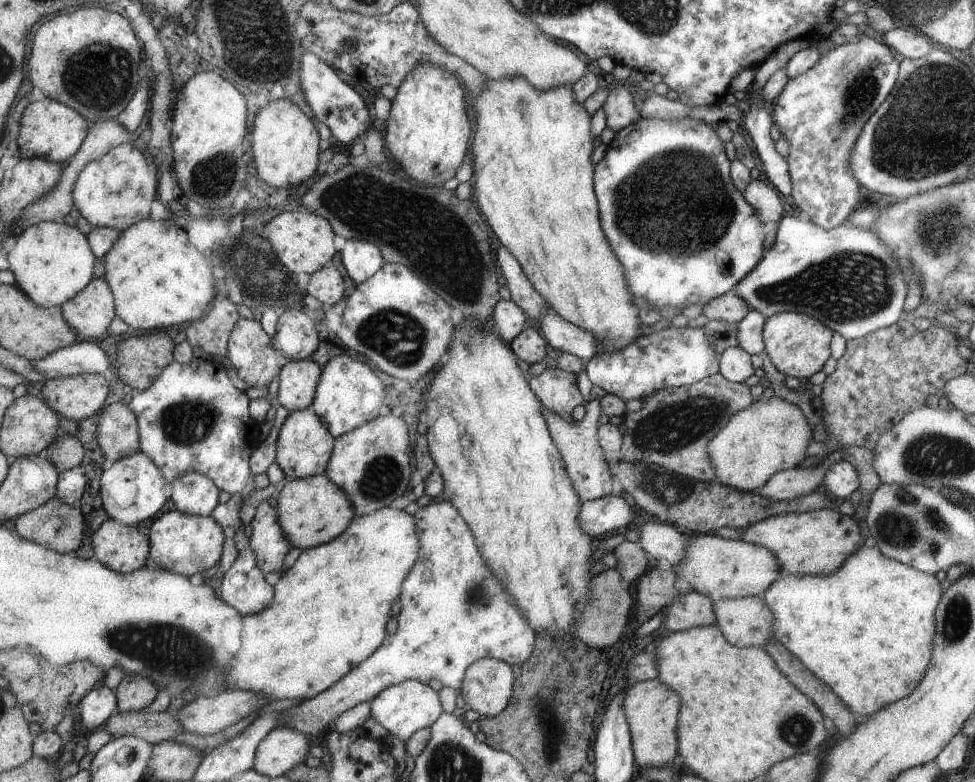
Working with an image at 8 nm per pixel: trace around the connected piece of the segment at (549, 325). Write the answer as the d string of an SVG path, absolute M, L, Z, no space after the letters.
M552 310L547 311L535 325L546 343L557 350L572 354L584 361L589 360L598 352L596 338L585 332L585 329L563 320Z

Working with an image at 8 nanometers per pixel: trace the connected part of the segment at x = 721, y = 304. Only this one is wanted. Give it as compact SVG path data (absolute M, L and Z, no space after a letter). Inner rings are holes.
M729 289L702 306L702 314L709 321L739 323L749 312L748 304Z

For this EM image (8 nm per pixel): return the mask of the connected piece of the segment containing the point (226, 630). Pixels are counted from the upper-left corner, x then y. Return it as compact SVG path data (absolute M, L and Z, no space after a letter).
M385 507L374 513L359 516L352 520L349 528L345 529L335 540L322 544L310 549L305 549L297 562L283 572L281 580L274 586L276 593L270 607L257 614L237 615L227 620L227 624L223 626L223 646L227 652L231 652L235 656L232 666L228 669L228 690L245 689L252 690L272 700L281 700L288 698L299 698L302 700L312 699L332 687L336 682L347 676L356 666L359 666L364 660L374 655L374 652L388 638L387 622L389 622L389 608L391 602L397 598L399 594L399 584L401 580L408 576L416 558L418 556L418 536L415 532L414 518L407 512L399 509Z

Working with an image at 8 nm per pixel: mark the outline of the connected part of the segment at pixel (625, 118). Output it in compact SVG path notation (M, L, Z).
M622 83L608 92L605 102L602 104L605 116L605 126L614 133L627 128L639 118L639 112L633 106L631 94L625 90Z

